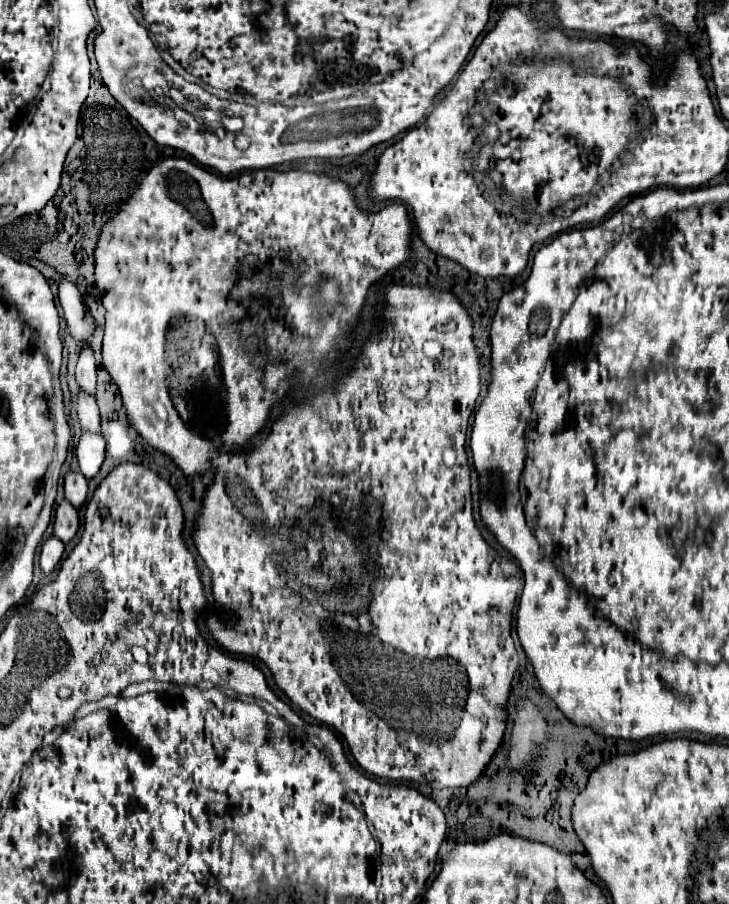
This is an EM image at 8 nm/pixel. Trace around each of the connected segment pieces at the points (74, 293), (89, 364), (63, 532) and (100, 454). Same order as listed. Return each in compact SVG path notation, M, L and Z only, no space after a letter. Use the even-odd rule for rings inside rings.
M63 277L59 281L57 289L59 289L59 303L63 307L63 315L67 319L71 335L75 339L87 341L91 337L91 333L93 333L93 319L87 313L87 307L83 303L83 297L81 297L79 289L67 277Z
M85 345L83 351L79 353L75 377L77 377L79 387L91 395L95 393L95 371L97 371L97 365L95 365L95 357L93 357L93 349L89 345Z
M63 499L57 509L55 509L55 517L53 517L53 533L59 535L59 539L63 543L69 543L75 533L79 529L79 515L77 515L77 509L67 503L67 499Z
M83 431L79 443L75 445L75 455L79 461L81 473L91 479L99 473L105 459L105 439L99 433Z

